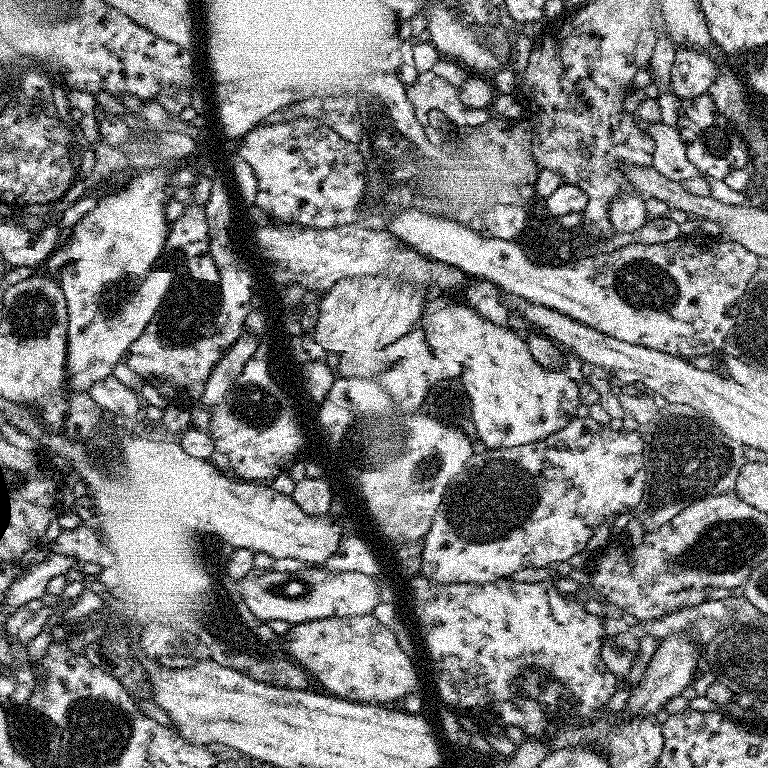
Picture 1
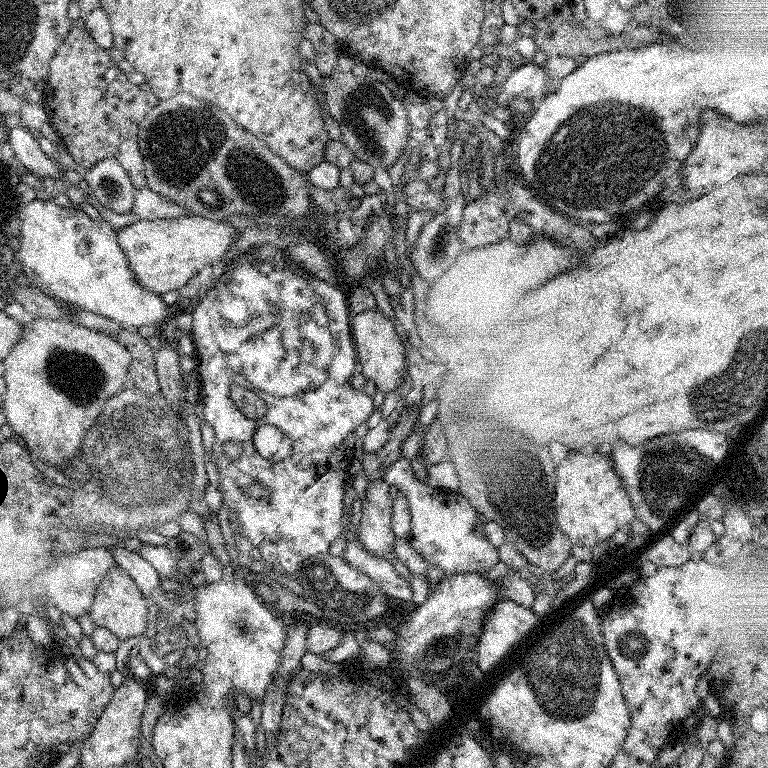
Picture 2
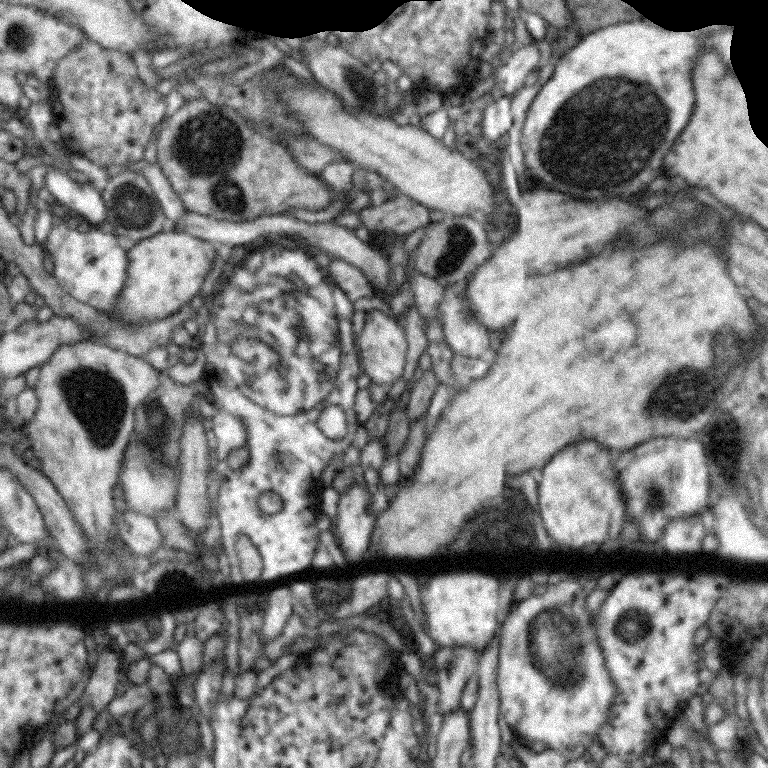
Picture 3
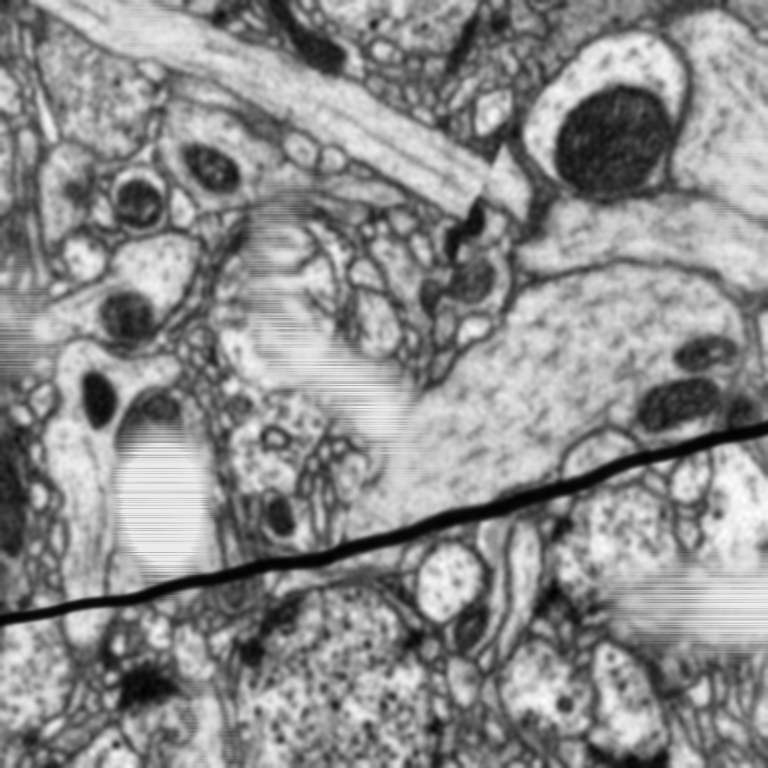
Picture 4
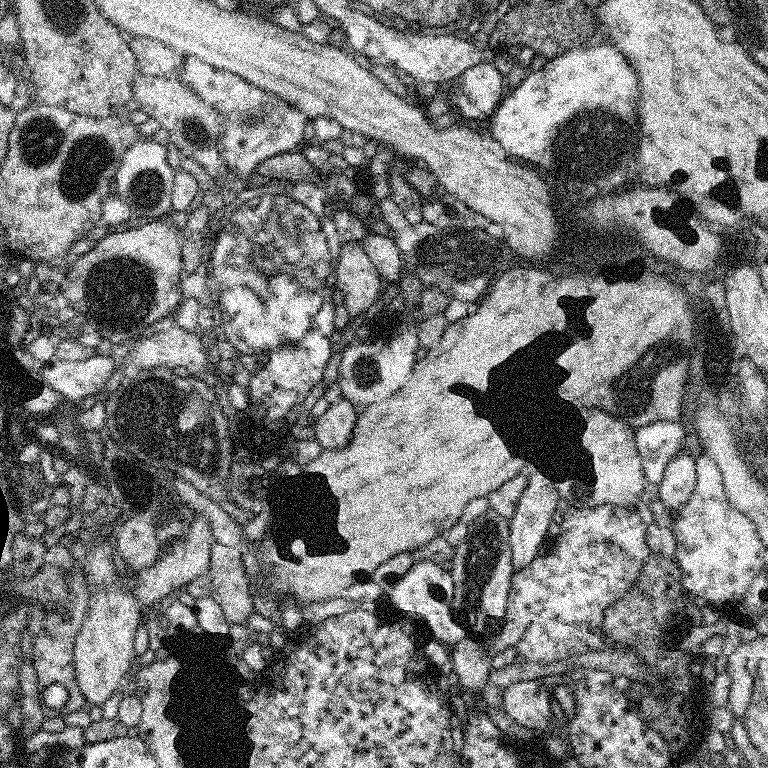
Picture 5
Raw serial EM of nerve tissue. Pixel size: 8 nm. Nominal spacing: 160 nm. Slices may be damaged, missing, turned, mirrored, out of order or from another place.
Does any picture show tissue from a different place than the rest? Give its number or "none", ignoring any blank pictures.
1

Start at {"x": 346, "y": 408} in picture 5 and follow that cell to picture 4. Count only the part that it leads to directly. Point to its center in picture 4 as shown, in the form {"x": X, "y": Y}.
{"x": 352, "y": 474}

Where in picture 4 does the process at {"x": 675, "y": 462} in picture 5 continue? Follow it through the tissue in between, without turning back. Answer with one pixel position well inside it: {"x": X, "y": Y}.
{"x": 690, "y": 482}

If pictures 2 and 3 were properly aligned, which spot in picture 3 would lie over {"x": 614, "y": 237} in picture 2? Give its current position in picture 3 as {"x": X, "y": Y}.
{"x": 616, "y": 212}

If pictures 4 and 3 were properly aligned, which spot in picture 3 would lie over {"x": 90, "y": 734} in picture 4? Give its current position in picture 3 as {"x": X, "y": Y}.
{"x": 100, "y": 719}

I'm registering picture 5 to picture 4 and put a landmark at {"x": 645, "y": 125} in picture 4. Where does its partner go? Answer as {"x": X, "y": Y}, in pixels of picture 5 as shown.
{"x": 623, "y": 125}

